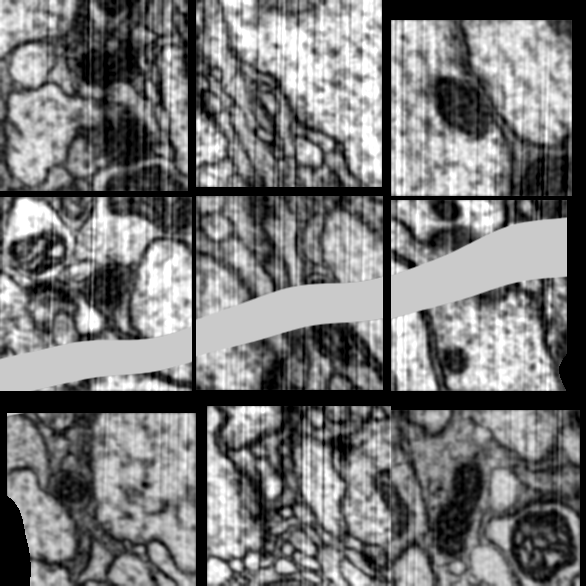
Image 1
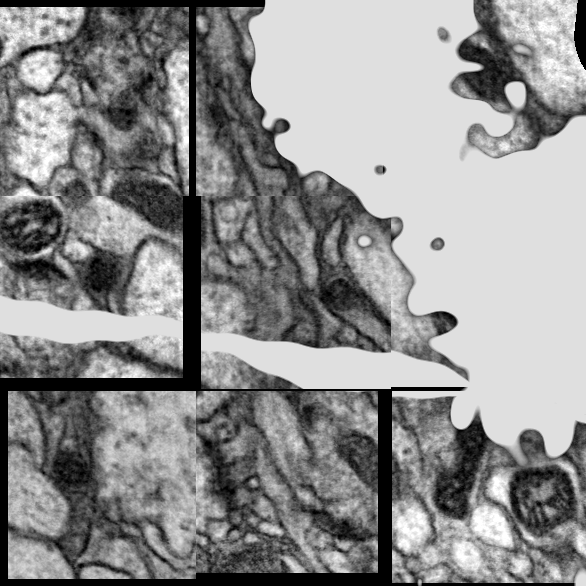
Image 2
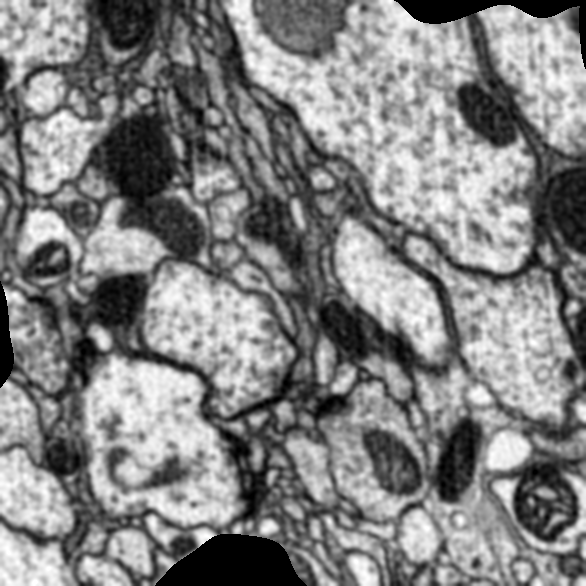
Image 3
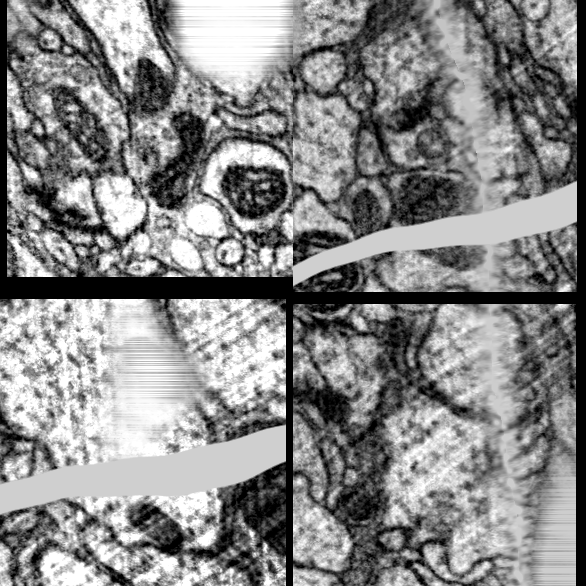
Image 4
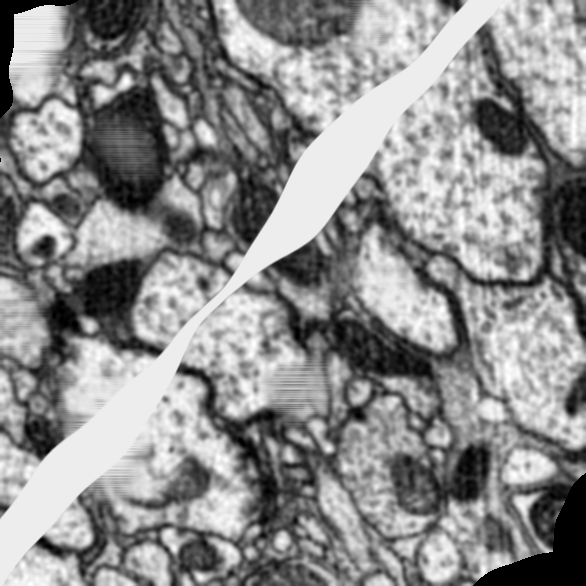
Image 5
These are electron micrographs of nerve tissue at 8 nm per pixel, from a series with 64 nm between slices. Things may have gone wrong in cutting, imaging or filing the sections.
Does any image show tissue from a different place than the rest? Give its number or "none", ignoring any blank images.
none

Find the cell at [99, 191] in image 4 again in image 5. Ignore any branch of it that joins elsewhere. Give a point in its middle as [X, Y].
[439, 560]

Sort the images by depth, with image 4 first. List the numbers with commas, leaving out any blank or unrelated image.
4, 2, 1, 3, 5

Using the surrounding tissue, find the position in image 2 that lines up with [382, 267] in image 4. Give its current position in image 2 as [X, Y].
[83, 218]

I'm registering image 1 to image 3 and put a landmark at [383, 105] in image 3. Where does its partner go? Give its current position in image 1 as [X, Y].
[368, 72]

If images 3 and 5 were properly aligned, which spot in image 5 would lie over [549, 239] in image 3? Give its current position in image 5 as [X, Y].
[552, 242]

